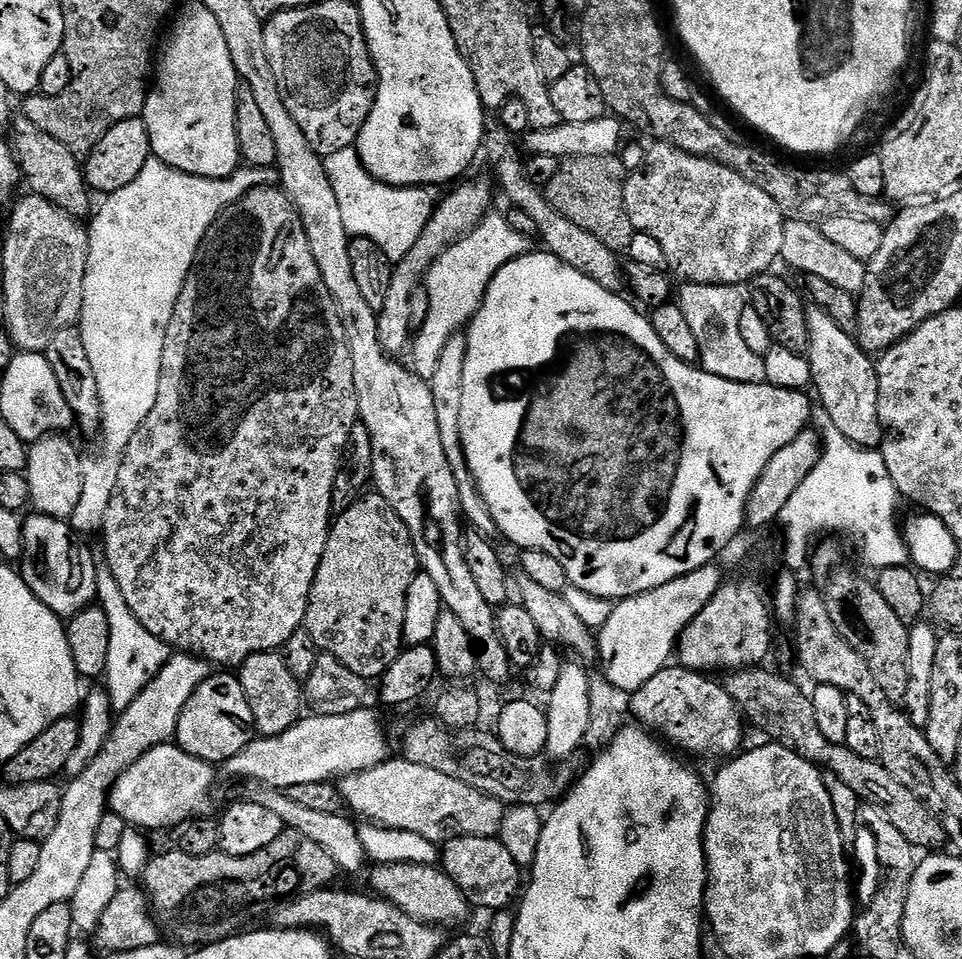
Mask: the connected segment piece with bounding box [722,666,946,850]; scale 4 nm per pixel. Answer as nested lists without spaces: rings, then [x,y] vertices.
[[[757,666],[754,668],[739,668],[736,672],[729,672],[723,677],[722,683],[726,694],[730,694],[730,698],[734,698],[736,707],[740,709],[745,721],[749,725],[752,724],[760,732],[765,732],[767,739],[774,744],[781,744],[786,750],[790,750],[794,754],[798,754],[803,760],[808,760],[817,768],[825,772],[833,772],[846,785],[854,790],[854,794],[864,804],[873,804],[876,808],[881,808],[886,814],[886,818],[890,818],[890,823],[896,827],[906,842],[910,842],[913,849],[928,848],[924,850],[940,850],[945,847],[946,837],[942,830],[942,822],[935,812],[930,811],[924,804],[922,798],[916,797],[910,790],[906,790],[906,786],[902,786],[902,782],[896,781],[890,774],[890,770],[886,770],[886,766],[882,766],[879,760],[867,760],[866,758],[858,758],[858,754],[854,754],[854,750],[850,750],[844,744],[835,744],[830,742],[830,738],[825,738],[822,730],[818,730],[818,721],[814,719],[814,702],[811,695],[807,691],[803,692],[798,685],[792,680],[787,680],[784,676],[779,676],[776,672],[767,672],[767,667]]]

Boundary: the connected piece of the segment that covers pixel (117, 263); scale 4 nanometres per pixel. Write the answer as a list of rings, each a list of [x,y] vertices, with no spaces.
[[[150,158],[146,166],[142,168],[142,173],[138,174],[138,178],[134,178],[134,182],[130,182],[130,186],[122,186],[122,190],[111,193],[105,199],[108,201],[101,208],[99,205],[95,209],[94,215],[91,217],[91,220],[93,219],[92,224],[87,225],[88,261],[86,262],[86,278],[82,286],[82,310],[80,311],[78,327],[82,334],[82,343],[86,345],[86,355],[90,357],[90,366],[94,369],[94,378],[98,382],[98,398],[102,406],[100,427],[102,437],[104,436],[104,452],[98,453],[97,456],[85,455],[82,459],[82,495],[78,498],[78,506],[74,506],[74,514],[70,517],[72,528],[78,534],[85,534],[84,532],[99,533],[103,529],[106,510],[110,510],[110,498],[114,498],[114,486],[118,486],[118,470],[122,466],[126,446],[130,442],[130,438],[134,438],[138,426],[142,426],[142,422],[146,422],[146,414],[150,414],[150,410],[154,410],[154,398],[158,398],[158,378],[162,374],[162,350],[166,346],[166,330],[170,326],[170,318],[174,318],[174,306],[178,306],[178,294],[182,294],[182,286],[189,274],[192,273],[192,263],[196,260],[200,243],[208,232],[208,227],[220,217],[225,208],[238,202],[238,198],[242,198],[247,192],[255,188],[279,185],[280,178],[281,172],[275,165],[272,165],[252,168],[241,166],[236,169],[232,176],[227,176],[221,180],[211,180],[201,176],[191,176],[178,171],[176,168],[166,166],[161,160]]]

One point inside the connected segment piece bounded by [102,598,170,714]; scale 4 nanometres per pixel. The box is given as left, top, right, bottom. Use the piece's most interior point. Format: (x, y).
(135, 657)

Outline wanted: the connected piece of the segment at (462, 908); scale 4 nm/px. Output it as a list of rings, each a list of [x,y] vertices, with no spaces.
[[[388,863],[375,865],[370,874],[371,891],[424,924],[460,924],[470,913],[468,900],[443,869],[431,864]]]

